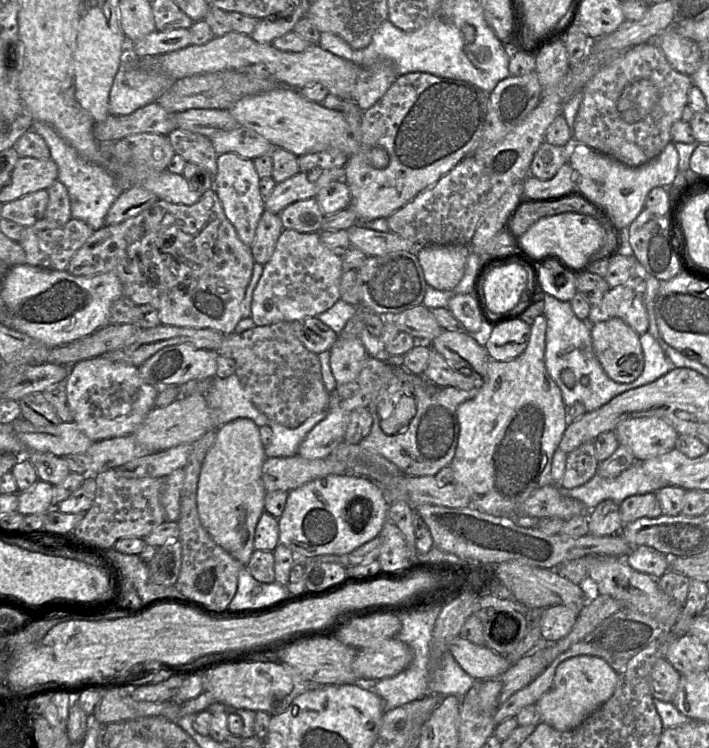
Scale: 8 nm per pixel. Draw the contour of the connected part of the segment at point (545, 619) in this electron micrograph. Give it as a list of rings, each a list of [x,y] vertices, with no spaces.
[[[564,605],[545,608],[540,619],[542,637],[548,643],[561,640],[570,632],[578,616],[578,611]]]

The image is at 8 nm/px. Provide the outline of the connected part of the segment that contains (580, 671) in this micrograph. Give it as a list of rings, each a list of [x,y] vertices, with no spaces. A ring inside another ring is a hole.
[[[579,655],[564,661],[556,669],[551,688],[536,702],[541,721],[561,732],[577,728],[611,698],[617,682],[618,674],[602,658]]]

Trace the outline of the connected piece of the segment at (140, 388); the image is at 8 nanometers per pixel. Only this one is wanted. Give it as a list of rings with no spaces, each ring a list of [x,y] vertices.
[[[102,356],[72,365],[65,386],[74,423],[93,442],[132,434],[155,407],[160,392],[143,380],[138,367]]]

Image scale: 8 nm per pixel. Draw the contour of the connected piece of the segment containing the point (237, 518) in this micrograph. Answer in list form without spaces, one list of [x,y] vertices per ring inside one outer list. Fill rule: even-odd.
[[[236,418],[216,430],[216,438],[203,460],[197,484],[196,502],[202,526],[216,544],[244,566],[247,566],[254,551],[255,528],[264,512],[266,490],[262,481],[262,465],[265,459],[264,446],[259,437],[259,427],[250,419]]]

